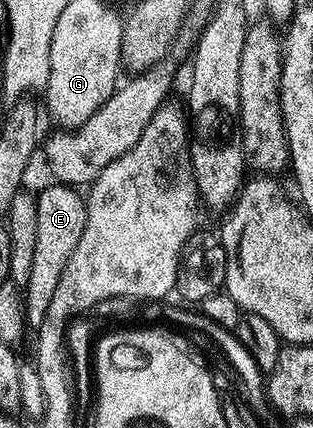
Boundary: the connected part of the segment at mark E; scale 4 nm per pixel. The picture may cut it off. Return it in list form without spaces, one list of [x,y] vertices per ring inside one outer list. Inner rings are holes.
[[[52,185],[43,192],[38,192],[37,207],[37,245],[34,250],[32,273],[25,288],[25,312],[27,322],[37,329],[45,317],[45,309],[49,309],[49,300],[57,289],[57,281],[61,281],[61,273],[65,273],[65,265],[69,257],[73,257],[73,249],[77,249],[77,241],[81,241],[81,233],[85,233],[87,220],[87,204],[84,196],[76,188],[64,185]]]

